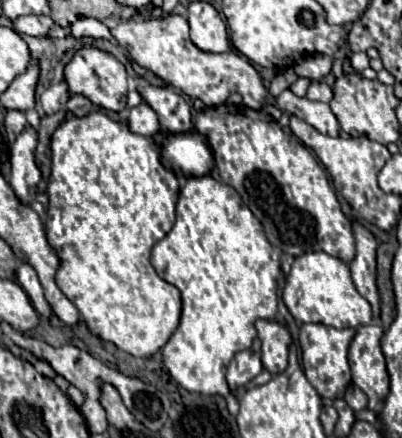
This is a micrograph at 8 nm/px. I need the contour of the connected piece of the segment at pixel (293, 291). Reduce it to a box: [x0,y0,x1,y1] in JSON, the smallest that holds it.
[282,252,372,328]

